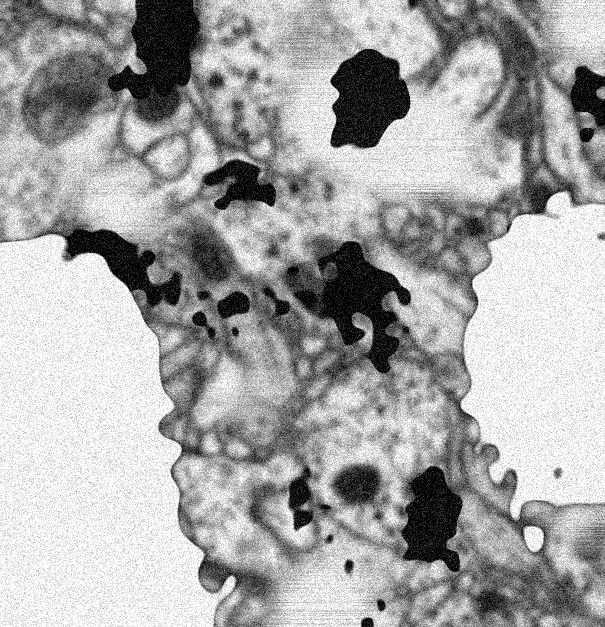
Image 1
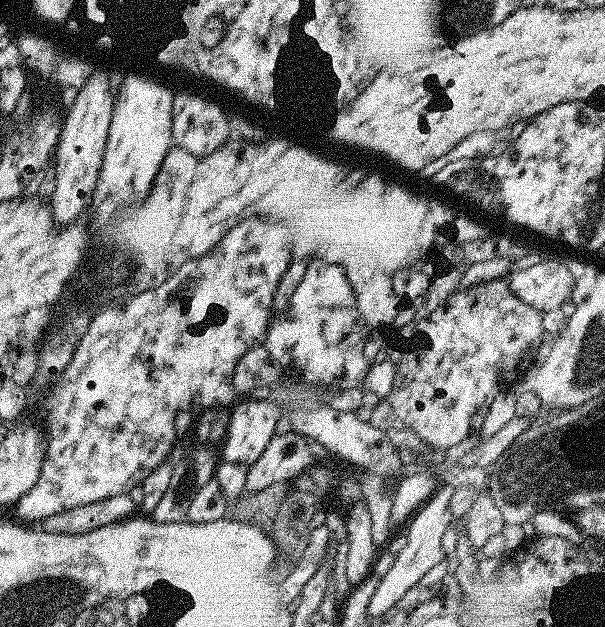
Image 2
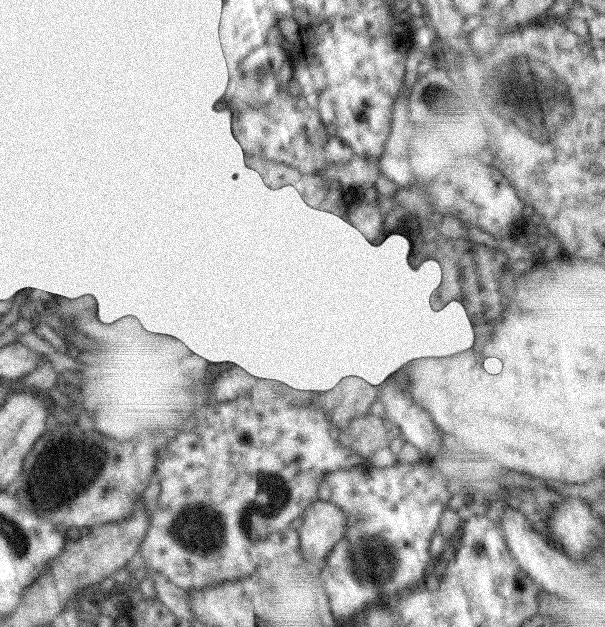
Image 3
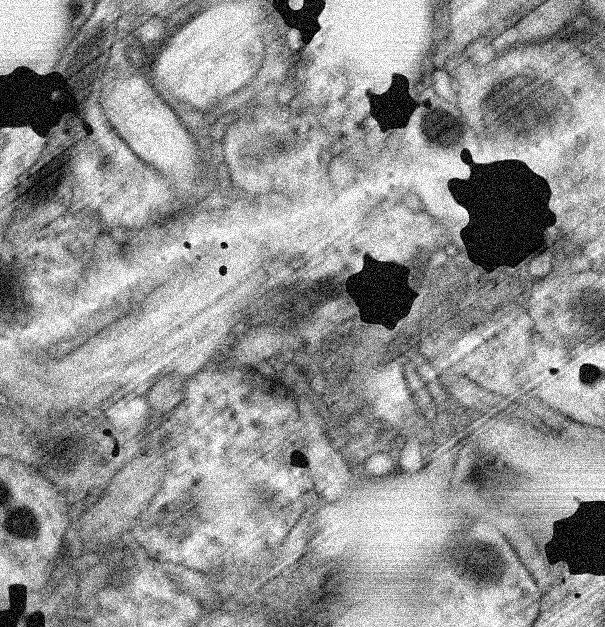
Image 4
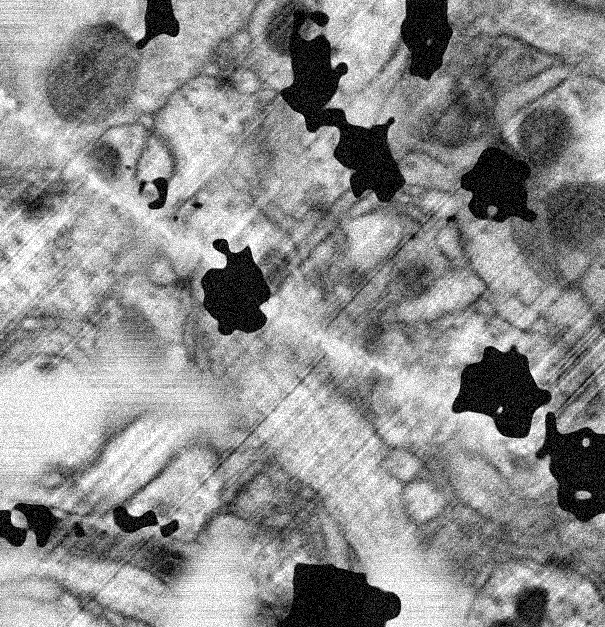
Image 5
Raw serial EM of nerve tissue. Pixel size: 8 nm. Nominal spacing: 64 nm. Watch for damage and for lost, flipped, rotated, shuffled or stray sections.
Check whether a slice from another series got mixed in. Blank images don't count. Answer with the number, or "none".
2

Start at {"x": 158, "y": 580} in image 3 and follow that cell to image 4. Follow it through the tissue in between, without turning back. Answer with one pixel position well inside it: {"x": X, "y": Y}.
{"x": 195, "y": 584}

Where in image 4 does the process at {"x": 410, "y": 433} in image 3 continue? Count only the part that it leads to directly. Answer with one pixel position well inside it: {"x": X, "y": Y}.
{"x": 386, "y": 391}

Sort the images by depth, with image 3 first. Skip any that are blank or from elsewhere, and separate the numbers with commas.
3, 1, 4, 5

